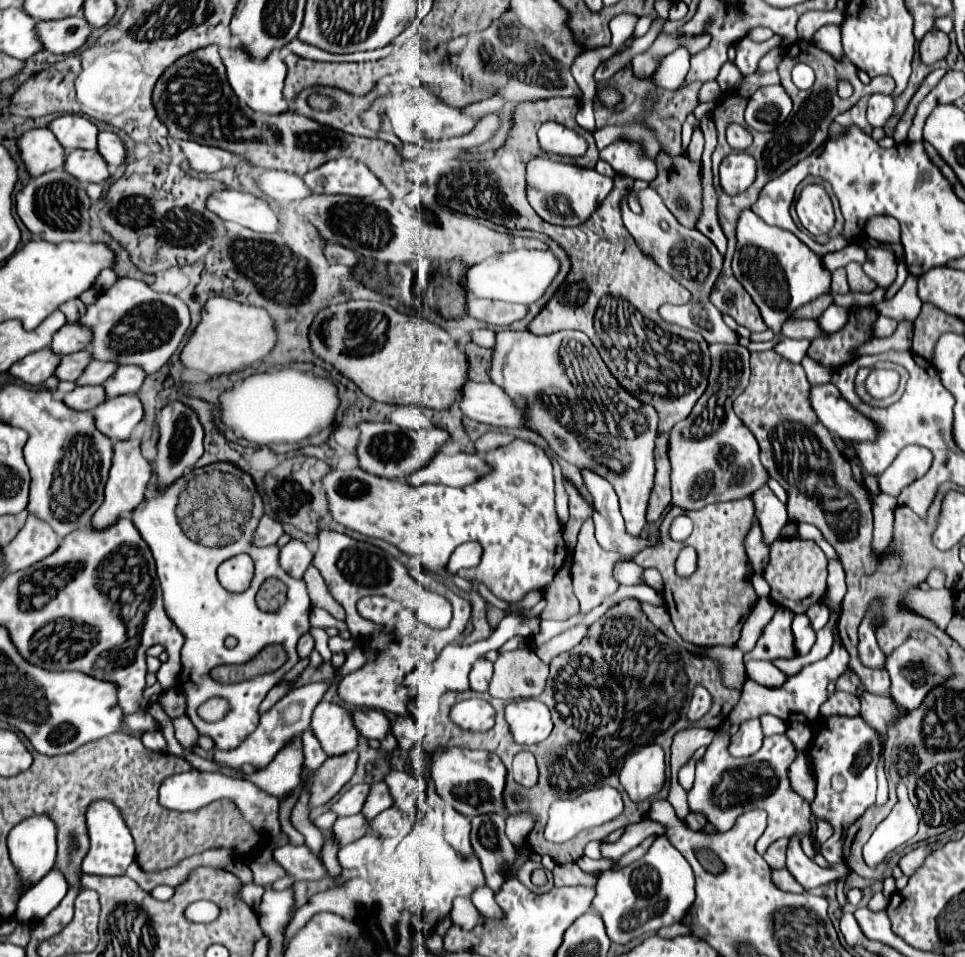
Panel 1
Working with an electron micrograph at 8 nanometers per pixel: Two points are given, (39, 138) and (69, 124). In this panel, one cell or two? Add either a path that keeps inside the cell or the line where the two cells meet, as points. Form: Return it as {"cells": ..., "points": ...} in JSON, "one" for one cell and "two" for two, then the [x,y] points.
{"cells":"two","points":[[46,127],[52,131],[52,136],[55,136],[56,140],[59,141],[59,143],[67,151]]}

